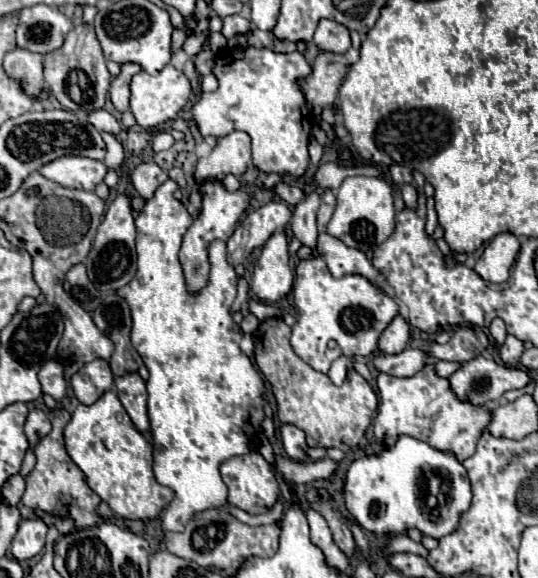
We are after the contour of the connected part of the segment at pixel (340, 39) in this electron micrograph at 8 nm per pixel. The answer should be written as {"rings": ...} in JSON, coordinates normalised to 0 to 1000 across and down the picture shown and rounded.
{"rings":[[[600,31],[593,38],[582,73],[593,80],[593,87],[612,87],[612,90],[630,90],[630,93],[652,83],[649,52],[638,42],[612,31]]]}

